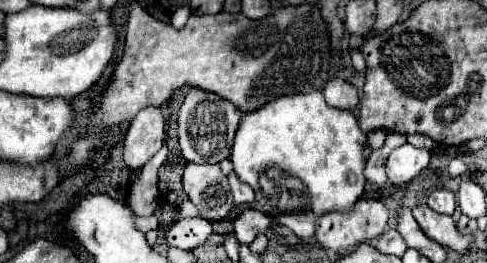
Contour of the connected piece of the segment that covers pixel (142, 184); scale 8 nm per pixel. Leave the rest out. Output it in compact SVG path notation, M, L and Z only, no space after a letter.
M162 147L140 171L136 183L134 183L134 193L130 195L130 207L136 215L152 215L159 205L158 189L158 169L166 161L168 147Z

